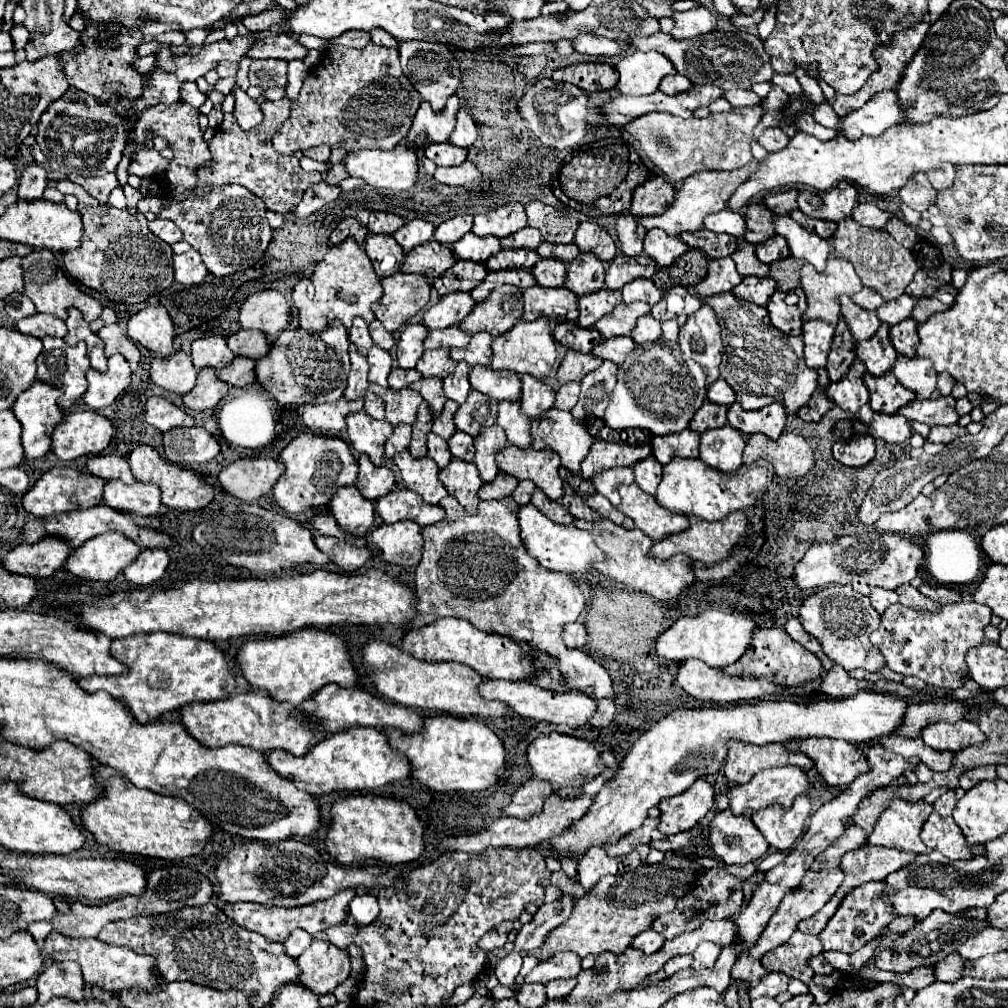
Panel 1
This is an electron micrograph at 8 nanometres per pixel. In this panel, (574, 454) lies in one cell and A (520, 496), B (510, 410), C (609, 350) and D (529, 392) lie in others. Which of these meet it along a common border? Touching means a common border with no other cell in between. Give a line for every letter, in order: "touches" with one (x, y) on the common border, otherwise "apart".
A: apart
B: touches (530, 433)
C: apart
D: touches (543, 412)

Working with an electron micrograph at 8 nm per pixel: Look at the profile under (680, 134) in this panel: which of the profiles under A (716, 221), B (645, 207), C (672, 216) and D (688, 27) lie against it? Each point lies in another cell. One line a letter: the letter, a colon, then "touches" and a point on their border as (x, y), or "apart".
A: apart
B: touches (667, 179)
C: touches (719, 170)
D: apart

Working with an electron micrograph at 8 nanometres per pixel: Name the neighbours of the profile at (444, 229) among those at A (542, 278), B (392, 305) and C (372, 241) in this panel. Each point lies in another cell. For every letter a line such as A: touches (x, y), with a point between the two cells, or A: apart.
A: apart
B: apart
C: apart

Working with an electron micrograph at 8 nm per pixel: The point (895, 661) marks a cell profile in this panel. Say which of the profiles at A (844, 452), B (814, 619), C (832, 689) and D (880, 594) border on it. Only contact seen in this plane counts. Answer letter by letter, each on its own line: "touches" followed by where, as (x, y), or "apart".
A: apart
B: touches (875, 630)
C: apart
D: touches (889, 606)

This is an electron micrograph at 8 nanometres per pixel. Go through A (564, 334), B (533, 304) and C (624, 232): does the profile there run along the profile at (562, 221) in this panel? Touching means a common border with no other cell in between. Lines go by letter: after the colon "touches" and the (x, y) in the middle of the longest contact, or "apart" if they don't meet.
A: apart
B: apart
C: apart

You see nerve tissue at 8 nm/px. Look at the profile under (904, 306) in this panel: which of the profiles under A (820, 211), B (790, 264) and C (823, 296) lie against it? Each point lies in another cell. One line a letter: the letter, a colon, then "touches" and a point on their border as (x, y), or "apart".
A: apart
B: apart
C: apart

